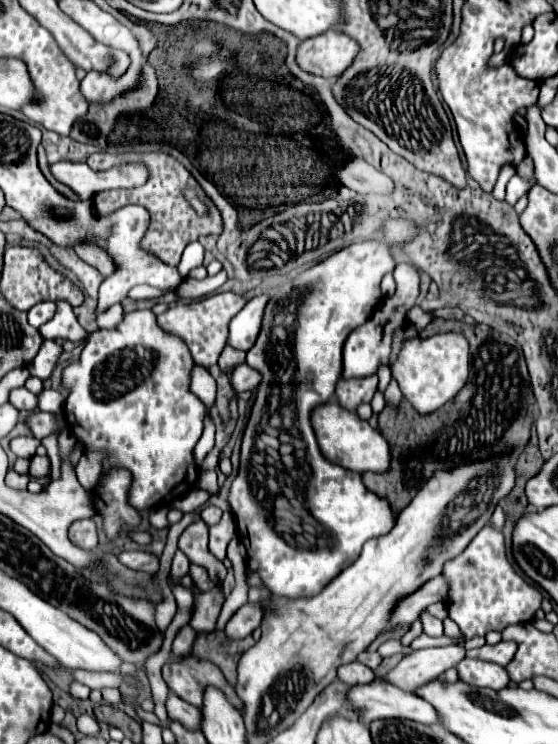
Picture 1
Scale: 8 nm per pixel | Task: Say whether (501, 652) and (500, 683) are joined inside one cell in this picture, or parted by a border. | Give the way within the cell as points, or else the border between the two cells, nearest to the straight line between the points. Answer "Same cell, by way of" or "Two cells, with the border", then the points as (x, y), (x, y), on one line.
Two cells, with the border (465, 656), (474, 659), (481, 659), (482, 661), (497, 663), (498, 665), (505, 667)

